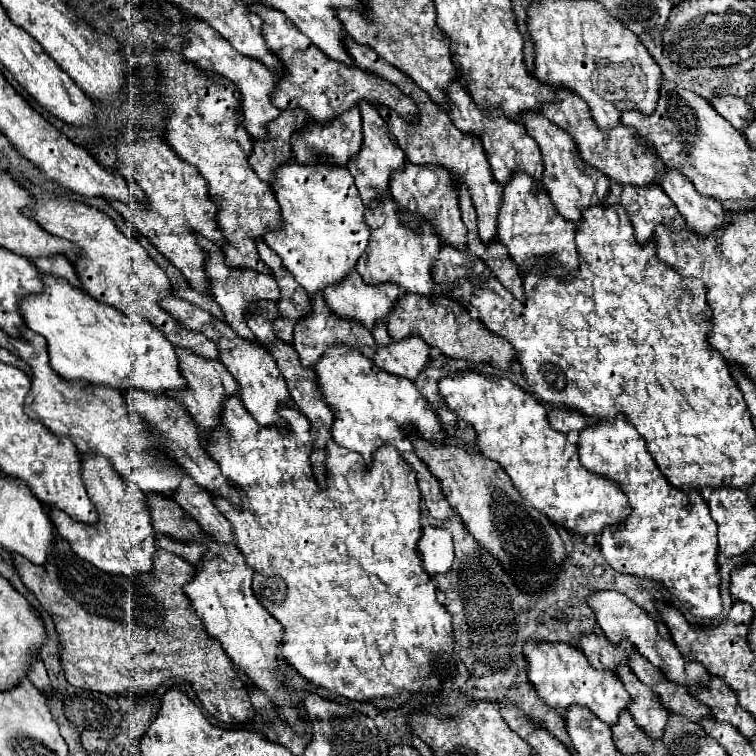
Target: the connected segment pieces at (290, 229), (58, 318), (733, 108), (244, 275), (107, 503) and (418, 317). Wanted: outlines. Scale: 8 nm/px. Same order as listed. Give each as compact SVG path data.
M287 164L279 168L277 180L273 184L275 198L281 206L281 218L283 218L283 230L269 232L263 236L265 244L279 254L283 260L283 266L293 274L293 278L305 288L305 292L313 298L317 294L323 294L327 286L339 284L345 280L357 266L359 258L365 254L371 230L365 224L365 204L357 192L357 186L353 182L353 176L347 168L331 168L331 166L299 166L299 164Z
M41 274L43 278L43 294L27 296L21 302L23 320L27 322L27 328L41 334L47 340L51 368L67 382L83 382L89 386L107 386L115 388L119 392L129 392L131 388L139 388L143 392L177 392L185 388L185 378L179 372L179 360L175 354L175 348L163 332L159 332L155 326L151 326L143 316L125 316L123 312L99 304L97 300L91 300L91 296L79 288L73 288L69 282Z
M735 96L715 98L713 108L719 110L719 114L735 126L735 130L741 130L741 132L743 132L743 130L751 124L751 120L755 118L755 112L753 112L743 100L739 100L739 98L735 98Z
M207 238L199 240L203 244L203 248L211 250L209 256L211 260L205 262L205 272L211 280L211 292L215 302L221 306L223 314L225 314L225 322L237 332L237 336L245 338L245 340L255 340L255 334L247 328L247 312L251 312L251 308L255 308L255 300L271 300L271 302L279 302L281 300L281 292L279 286L275 282L273 276L269 274L257 274L251 270L231 270L225 264L225 254L219 246L213 246L213 242L209 242Z
M83 456L83 482L87 486L87 494L97 508L99 522L89 526L71 520L65 512L49 510L49 518L57 530L57 534L71 544L71 550L81 558L99 568L101 572L113 576L139 576L147 574L153 568L153 558L157 552L151 514L147 512L147 502L141 490L127 490L123 478L115 474L111 464L103 456Z
M405 294L399 298L399 304L389 314L387 330L393 340L403 340L407 336L421 336L429 346L439 348L449 358L463 358L469 362L487 362L499 370L509 370L517 362L517 352L511 344L495 334L491 334L479 320L473 320L465 308L455 300L449 300L441 294L419 296Z

